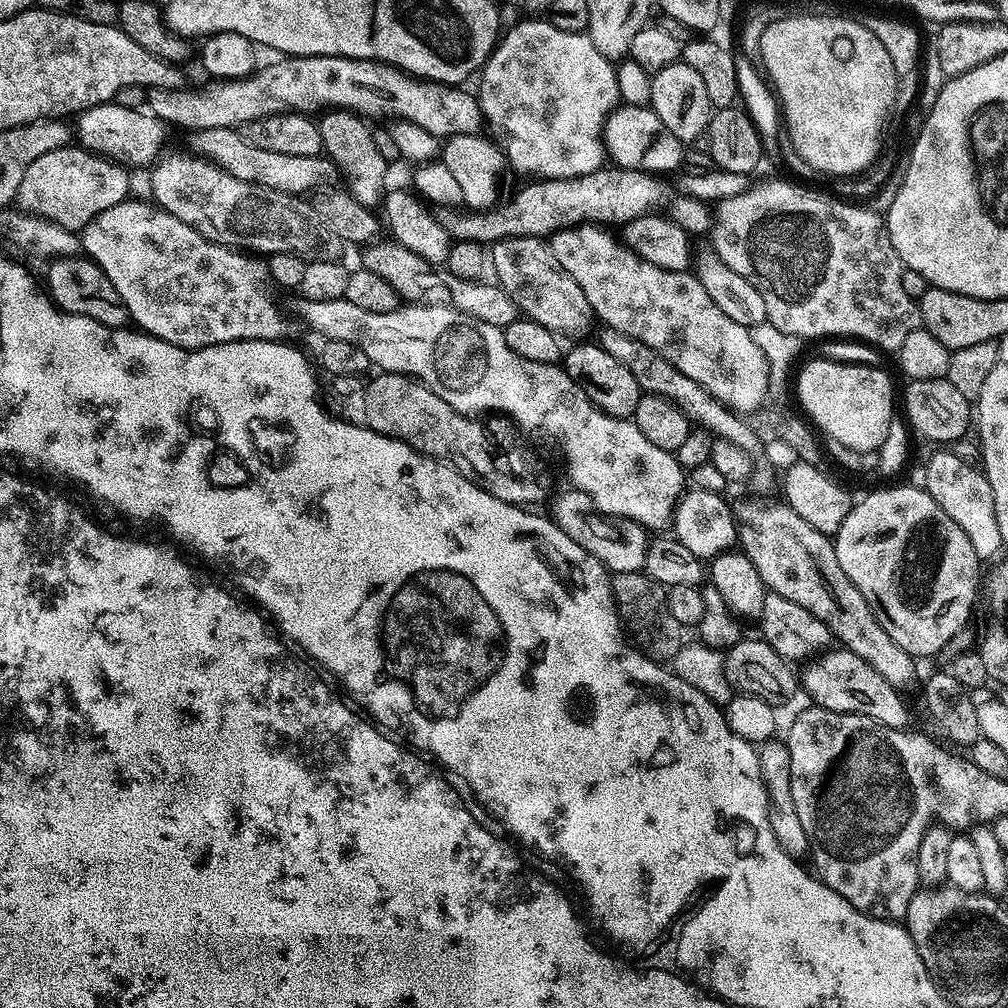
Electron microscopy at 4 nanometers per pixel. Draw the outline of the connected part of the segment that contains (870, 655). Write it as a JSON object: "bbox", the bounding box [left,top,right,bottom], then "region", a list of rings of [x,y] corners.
{"bbox":[734,500,917,690],"region":[[[744,500],[740,505],[735,505],[734,515],[738,525],[739,547],[750,558],[750,562],[754,562],[754,570],[758,570],[765,589],[782,594],[782,598],[790,598],[790,602],[798,602],[798,606],[810,610],[810,614],[824,623],[843,647],[858,654],[858,658],[870,662],[870,666],[874,666],[874,670],[878,670],[878,674],[882,674],[882,678],[886,678],[886,682],[890,682],[897,690],[904,690],[916,676],[917,661],[909,652],[902,650],[902,646],[898,646],[898,642],[894,642],[886,630],[882,630],[878,618],[872,613],[872,607],[866,598],[862,598],[858,586],[854,586],[854,582],[846,578],[842,566],[838,566],[836,546],[830,537],[814,530],[810,522],[798,518],[798,514],[794,514],[794,510],[790,510],[783,502],[777,502],[771,508],[756,500]]]}

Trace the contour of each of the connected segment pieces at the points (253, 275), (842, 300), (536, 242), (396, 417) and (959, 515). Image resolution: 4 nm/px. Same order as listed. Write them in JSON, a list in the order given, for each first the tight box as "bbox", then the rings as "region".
[{"bbox":[82,199,280,348],"region":[[[126,199],[118,206],[110,206],[110,210],[102,210],[82,230],[83,251],[123,293],[131,323],[179,348],[205,348],[235,340],[280,340],[280,312],[268,297],[267,263],[249,258],[223,242],[207,240],[197,228],[148,204]]]},{"bbox":[710,180,921,354],"region":[[[764,180],[761,184],[753,183],[745,192],[738,194],[734,198],[726,198],[719,201],[714,208],[714,219],[711,224],[710,243],[715,248],[717,254],[758,294],[762,294],[762,302],[766,302],[767,323],[773,324],[778,330],[786,334],[794,334],[803,338],[805,341],[812,340],[815,336],[853,336],[856,340],[869,340],[872,344],[877,344],[880,348],[885,348],[888,354],[896,353],[906,339],[906,334],[910,334],[914,329],[921,327],[920,323],[920,305],[917,300],[910,298],[902,287],[902,274],[905,266],[898,258],[898,250],[890,242],[888,226],[883,215],[871,212],[868,208],[859,208],[861,206],[856,202],[845,202],[843,199],[832,196],[823,196],[820,192],[811,192],[803,183],[794,182],[791,184],[788,180]]]},{"bbox":[491,236,594,338],"region":[[[515,236],[495,241],[491,249],[496,280],[527,319],[546,326],[546,330],[561,338],[587,337],[584,335],[592,328],[594,306],[586,298],[582,286],[578,286],[578,282],[566,274],[566,266],[561,266],[558,258],[554,258],[554,250],[547,239]]]},{"bbox":[362,372,528,506],"region":[[[380,372],[373,380],[369,379],[365,383],[363,400],[362,420],[367,427],[410,446],[424,456],[443,460],[457,468],[467,480],[472,480],[482,490],[494,494],[494,498],[502,498],[502,502],[528,506],[528,488],[524,488],[516,476],[508,476],[508,472],[504,472],[504,468],[492,460],[492,448],[484,444],[484,432],[476,428],[476,418],[454,410],[450,402],[442,402],[434,390],[419,380],[403,376],[400,372]]]},{"bbox":[924,450,1005,558],"region":[[[936,450],[928,460],[928,473],[924,480],[934,502],[938,502],[938,506],[942,506],[942,510],[946,510],[958,526],[962,526],[962,534],[970,538],[970,546],[974,546],[976,556],[987,558],[1005,547],[1002,533],[998,531],[998,518],[994,514],[994,494],[990,490],[990,482],[975,463],[963,461],[951,450]]]}]

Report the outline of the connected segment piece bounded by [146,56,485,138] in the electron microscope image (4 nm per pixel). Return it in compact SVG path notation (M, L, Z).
M284 56L259 68L234 80L213 79L213 84L193 92L178 88L151 89L146 96L147 111L165 125L188 128L189 133L215 128L239 129L241 124L254 122L254 118L283 112L320 114L325 110L347 110L378 120L376 122L409 120L414 126L422 126L422 130L430 130L430 134L441 138L477 135L481 131L480 124L485 123L479 99L473 93L471 96L463 92L463 87L421 80L376 60L355 60L345 56Z

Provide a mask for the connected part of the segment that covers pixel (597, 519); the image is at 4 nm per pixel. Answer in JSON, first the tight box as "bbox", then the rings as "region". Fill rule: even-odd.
{"bbox":[550,486,650,573],"region":[[[571,486],[565,487],[565,492],[553,495],[552,512],[550,518],[566,534],[566,538],[574,538],[582,550],[594,554],[604,563],[609,573],[638,572],[643,569],[645,552],[650,543],[650,536],[646,529],[638,522],[627,520],[624,516],[606,516],[599,512],[592,503],[592,499]]]}

